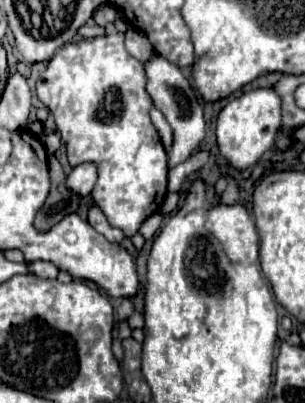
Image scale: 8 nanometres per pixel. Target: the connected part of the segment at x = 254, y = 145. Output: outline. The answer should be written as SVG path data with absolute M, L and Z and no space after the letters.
M254 89L230 101L218 115L216 141L226 163L236 171L244 171L254 165L274 143L280 129L280 97L274 89Z

